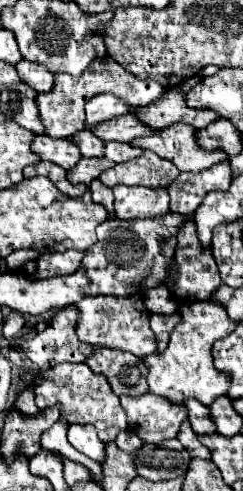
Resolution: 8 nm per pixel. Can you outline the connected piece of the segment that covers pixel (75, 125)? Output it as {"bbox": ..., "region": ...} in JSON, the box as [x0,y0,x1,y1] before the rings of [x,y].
{"bbox":[37,55,163,137],"region":[[[109,55],[96,59],[83,71],[81,77],[71,77],[71,75],[55,75],[55,85],[49,93],[39,93],[37,95],[37,107],[41,113],[41,119],[47,127],[47,135],[51,137],[71,137],[79,131],[83,131],[85,123],[85,103],[99,95],[99,93],[113,93],[119,99],[123,99],[133,111],[147,107],[149,103],[153,103],[155,99],[159,99],[163,95],[163,87],[159,87],[159,83],[143,83],[139,79],[135,79],[135,75],[131,75],[129,71],[125,71],[119,63],[114,61]]]}

